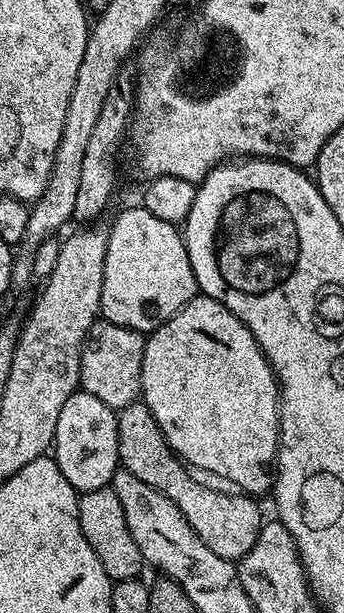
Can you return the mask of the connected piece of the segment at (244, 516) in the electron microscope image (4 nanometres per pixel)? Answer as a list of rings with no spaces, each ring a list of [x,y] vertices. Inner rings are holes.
[[[137,399],[133,405],[127,405],[125,409],[119,410],[116,422],[118,423],[120,465],[134,475],[138,475],[138,479],[142,479],[142,483],[150,483],[150,487],[154,487],[154,491],[162,491],[162,495],[166,495],[166,499],[170,499],[170,503],[174,503],[174,507],[178,507],[178,511],[182,511],[182,515],[186,515],[190,527],[194,527],[198,539],[202,539],[202,543],[206,543],[206,547],[210,547],[210,551],[214,551],[214,555],[222,555],[222,559],[227,561],[239,562],[240,558],[246,555],[246,551],[250,551],[250,547],[254,547],[260,534],[262,516],[260,517],[259,507],[252,502],[255,500],[248,495],[231,497],[228,493],[207,489],[202,482],[195,481],[191,477],[193,474],[190,472],[189,466],[185,465],[166,443],[154,415],[144,406],[143,400]]]

